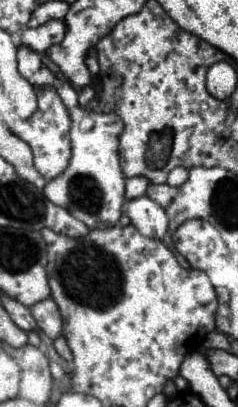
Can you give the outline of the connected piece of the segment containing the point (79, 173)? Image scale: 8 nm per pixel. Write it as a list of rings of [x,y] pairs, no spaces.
[[[18,46],[18,60],[20,60],[20,74],[32,84],[32,86],[44,86],[50,84],[58,90],[62,102],[68,106],[72,116],[72,128],[70,128],[70,140],[72,140],[72,158],[68,168],[54,180],[50,180],[44,186],[44,196],[56,204],[66,208],[74,218],[84,222],[90,230],[94,228],[110,228],[116,226],[122,216],[124,206],[124,182],[126,176],[120,168],[120,156],[118,156],[118,138],[122,134],[122,120],[116,114],[104,114],[104,112],[90,112],[78,106],[78,92],[72,84],[56,78],[40,60],[40,54],[34,52],[28,46]]]

